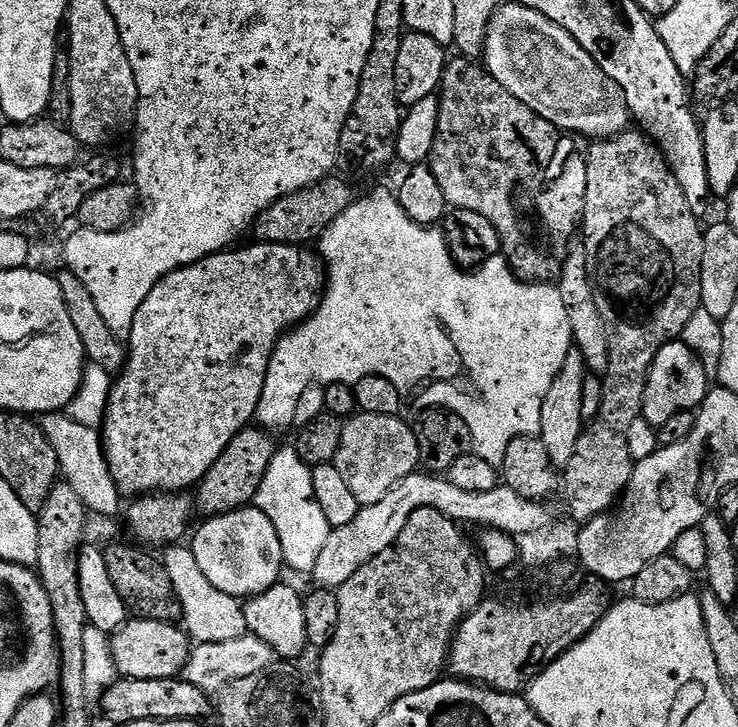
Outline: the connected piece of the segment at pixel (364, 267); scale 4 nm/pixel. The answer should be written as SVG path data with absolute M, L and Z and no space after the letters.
M391 191L372 192L361 200L360 197L353 199L350 207L338 214L334 222L330 222L328 229L319 238L318 247L319 259L326 269L326 287L315 312L303 324L285 332L272 351L266 382L263 383L262 398L258 402L254 417L259 427L269 434L289 431L294 422L298 401L308 388L334 383L355 386L363 376L381 376L394 382L405 405L413 404L416 410L443 408L445 412L453 412L455 416L462 418L462 422L466 422L470 430L471 451L493 466L499 466L504 461L506 446L510 446L514 438L539 436L542 426L542 402L546 398L546 390L550 390L550 382L554 382L558 370L562 370L566 358L574 351L570 318L566 314L566 304L562 302L562 294L555 283L529 284L526 280L519 280L512 273L508 261L500 254L487 257L479 265L481 268L477 272L459 272L456 269L457 261L453 259L454 254L444 241L443 231L436 226L424 227L412 221L403 212L397 197Z

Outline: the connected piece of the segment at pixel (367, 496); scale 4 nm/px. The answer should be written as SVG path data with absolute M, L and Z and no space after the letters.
M360 412L345 423L334 465L358 504L373 504L420 468L418 438L412 433L412 424L400 416Z

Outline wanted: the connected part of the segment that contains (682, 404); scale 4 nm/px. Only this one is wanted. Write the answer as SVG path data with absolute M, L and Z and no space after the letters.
M683 342L664 344L662 350L658 350L652 365L648 367L642 419L653 428L660 428L666 422L670 422L670 418L674 418L674 414L699 409L709 391L710 379L703 370L700 357L696 356Z

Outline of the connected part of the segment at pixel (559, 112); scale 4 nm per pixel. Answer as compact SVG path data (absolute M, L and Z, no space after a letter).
M501 3L488 24L483 56L488 75L561 133L611 138L629 127L628 102L620 87L609 80L573 33L534 6Z

